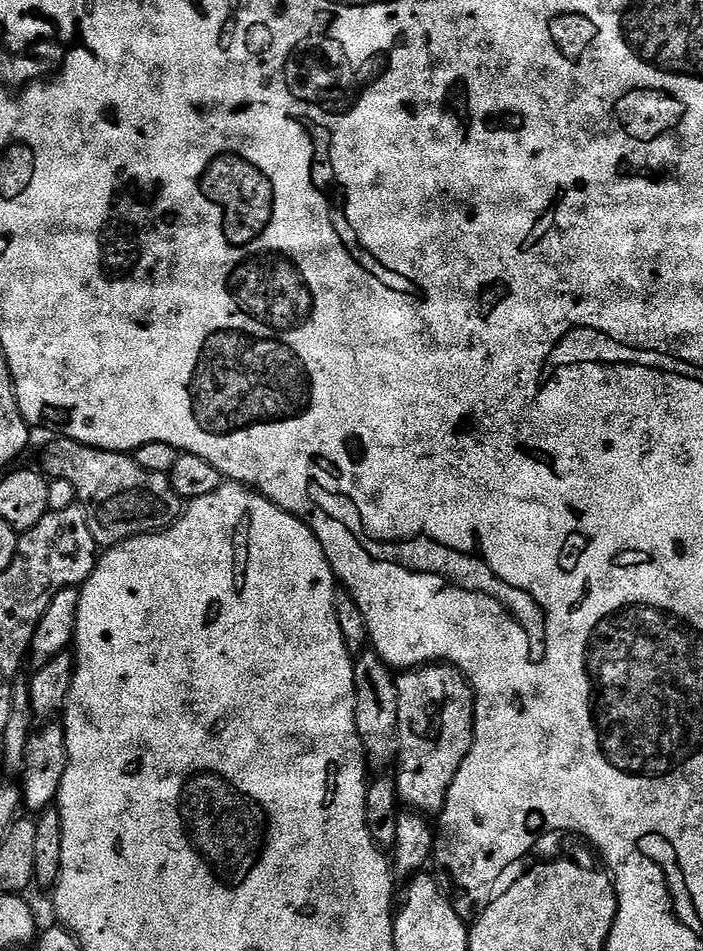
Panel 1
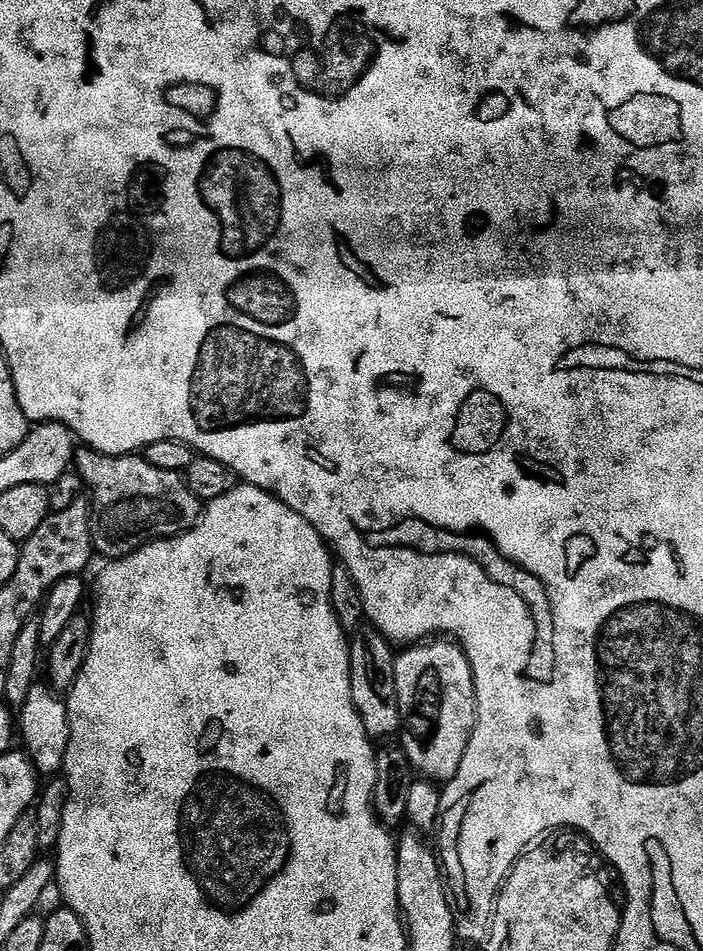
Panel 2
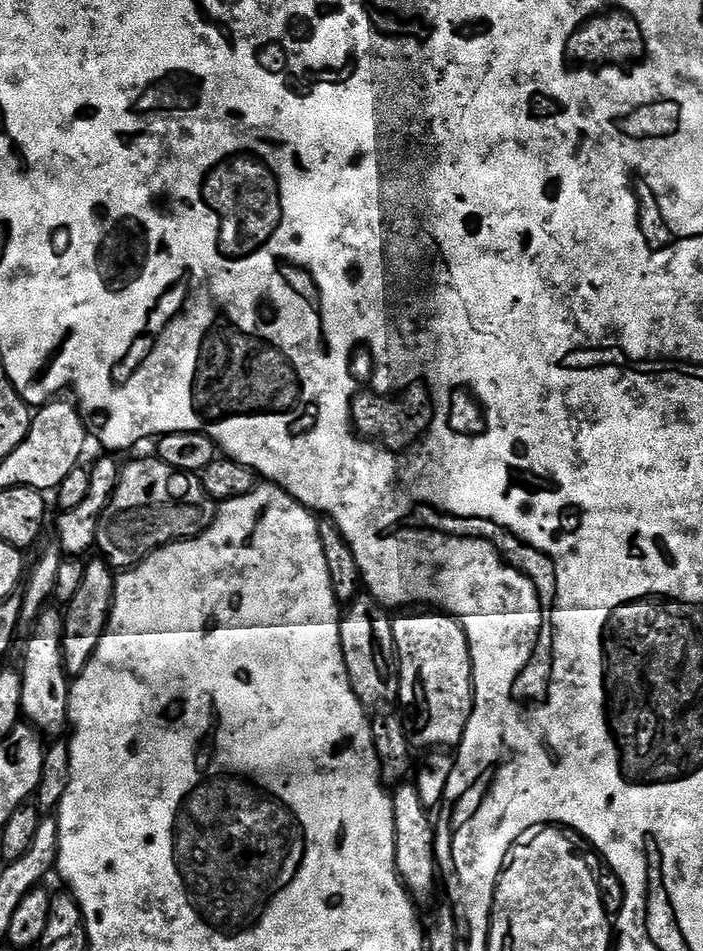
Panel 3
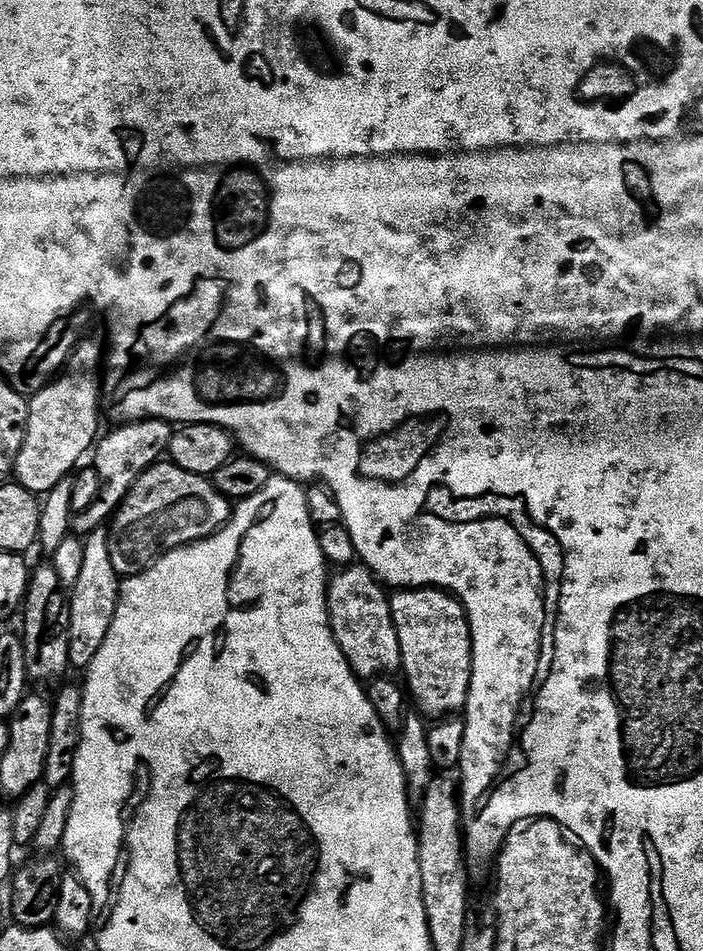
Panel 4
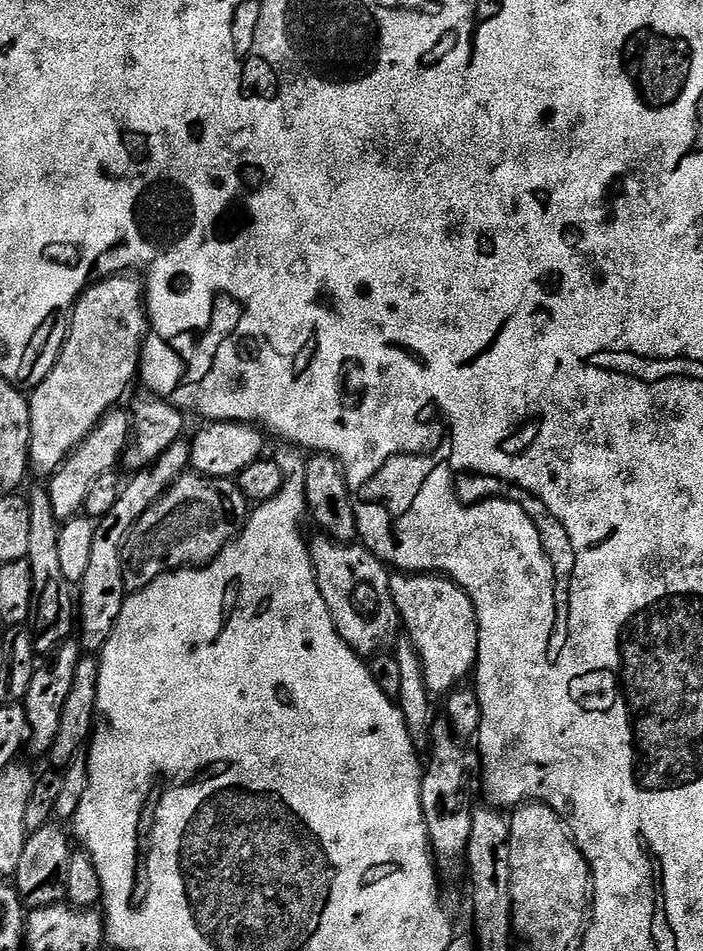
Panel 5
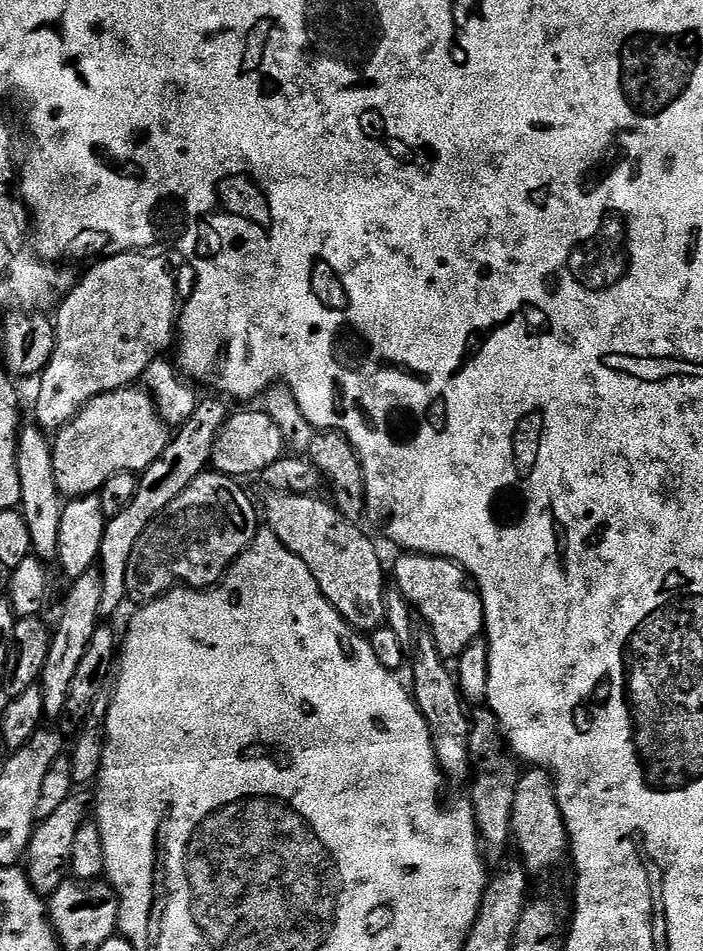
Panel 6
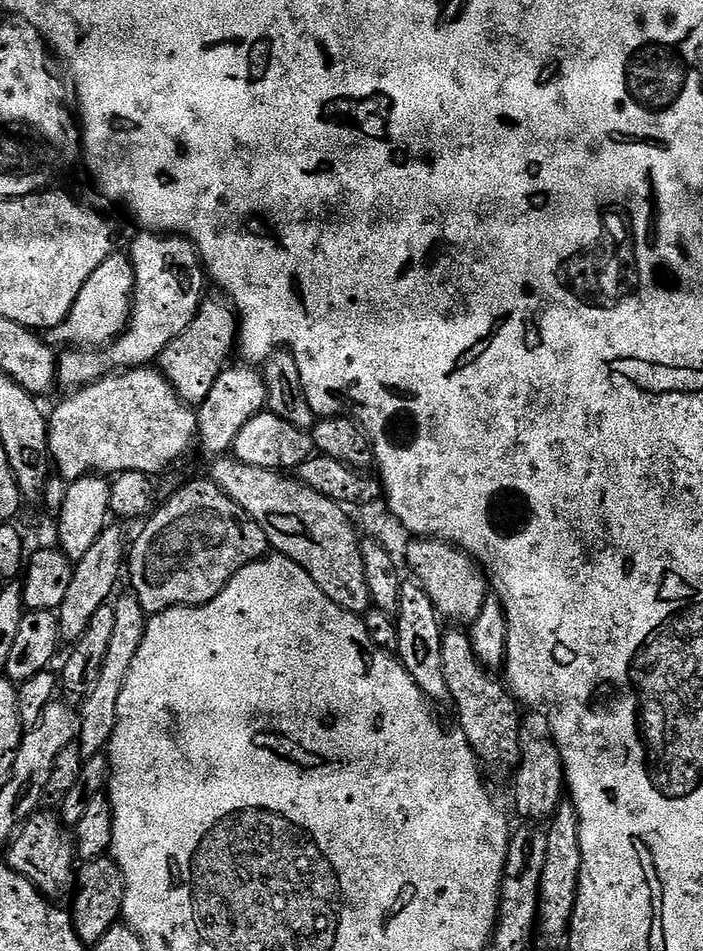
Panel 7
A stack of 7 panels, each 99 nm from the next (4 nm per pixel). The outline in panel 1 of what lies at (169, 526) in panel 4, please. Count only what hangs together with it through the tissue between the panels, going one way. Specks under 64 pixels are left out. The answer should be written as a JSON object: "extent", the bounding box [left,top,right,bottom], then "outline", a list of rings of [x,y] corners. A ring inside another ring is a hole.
{"extent":[39,438,182,549],"outline":[[[52,438],[40,456],[39,467],[45,476],[53,480],[65,480],[74,486],[76,503],[86,514],[86,526],[90,526],[90,534],[94,534],[97,545],[109,549],[115,544],[126,542],[135,536],[149,536],[152,532],[161,532],[175,522],[182,511],[182,501],[178,493],[172,489],[171,479],[165,474],[154,474],[150,470],[142,470],[131,455],[123,452],[108,452],[104,448],[91,448],[77,440]]]}

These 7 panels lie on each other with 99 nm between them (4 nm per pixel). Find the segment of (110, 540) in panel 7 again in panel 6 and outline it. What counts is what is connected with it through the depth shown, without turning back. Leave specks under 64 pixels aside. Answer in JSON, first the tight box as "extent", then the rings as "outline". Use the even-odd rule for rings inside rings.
{"extent":[38,570,102,721],"outline":[[[93,570],[82,574],[77,580],[67,585],[68,593],[64,596],[64,605],[60,608],[60,621],[52,632],[52,641],[46,654],[46,666],[38,681],[40,693],[44,695],[44,715],[50,721],[65,715],[70,694],[70,682],[74,682],[74,673],[78,670],[94,630],[101,627],[102,617],[102,578],[99,571]]]}

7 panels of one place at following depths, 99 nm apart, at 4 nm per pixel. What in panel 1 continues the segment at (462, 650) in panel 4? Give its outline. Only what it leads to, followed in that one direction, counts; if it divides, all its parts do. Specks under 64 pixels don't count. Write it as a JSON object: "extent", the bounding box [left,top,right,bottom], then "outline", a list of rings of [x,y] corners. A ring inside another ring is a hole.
{"extent":[394,662,476,814],"outline":[[[443,662],[439,664],[425,664],[419,668],[409,668],[401,671],[396,676],[396,689],[398,690],[398,738],[400,739],[400,754],[398,763],[394,768],[396,793],[400,795],[401,805],[425,814],[438,814],[444,809],[450,786],[454,782],[454,778],[458,774],[458,770],[462,766],[462,762],[472,745],[472,731],[476,728],[476,693],[472,691],[471,684],[468,683],[462,672],[458,671],[457,668],[453,668],[451,664]]]}

